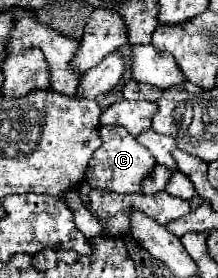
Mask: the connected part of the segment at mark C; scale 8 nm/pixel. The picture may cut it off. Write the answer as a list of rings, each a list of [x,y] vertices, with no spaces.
[[[101,127],[99,135],[103,139],[103,145],[93,153],[85,171],[85,179],[89,181],[89,185],[95,189],[109,189],[117,193],[139,191],[141,179],[145,179],[145,175],[149,175],[155,165],[153,155],[143,145],[139,145],[135,137],[129,135],[123,127]]]

